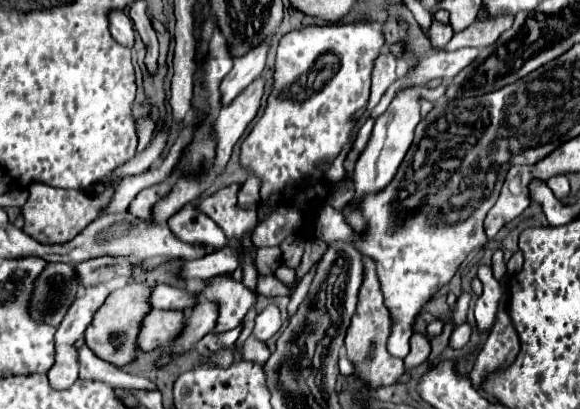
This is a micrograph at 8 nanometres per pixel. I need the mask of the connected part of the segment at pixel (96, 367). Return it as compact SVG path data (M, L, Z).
M78 347L78 363L80 363L80 379L94 379L94 381L104 381L112 387L124 387L124 389L154 389L154 383L122 373L118 367L112 363L106 363L98 359L88 347Z

